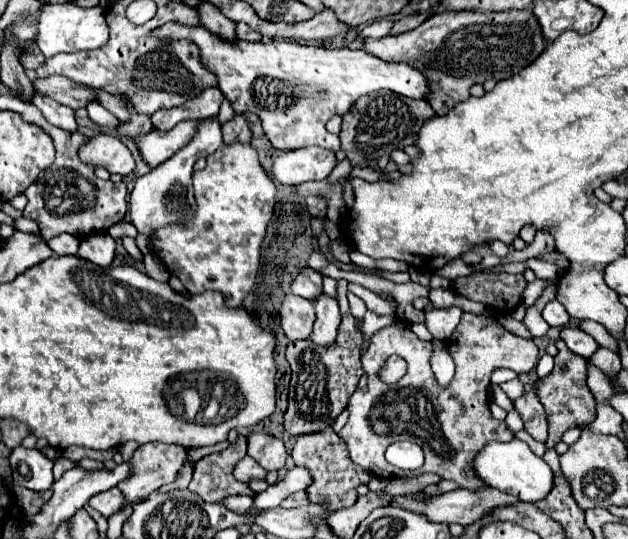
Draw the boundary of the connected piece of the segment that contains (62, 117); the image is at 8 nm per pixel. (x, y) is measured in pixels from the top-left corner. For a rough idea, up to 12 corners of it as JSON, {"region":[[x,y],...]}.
{"region":[[33,93],[45,119],[65,131],[77,131],[73,109]]}

